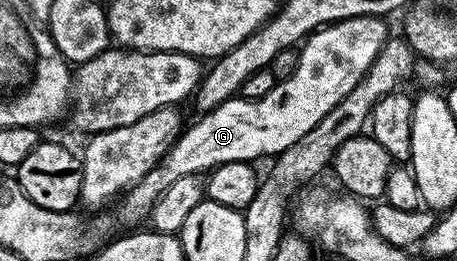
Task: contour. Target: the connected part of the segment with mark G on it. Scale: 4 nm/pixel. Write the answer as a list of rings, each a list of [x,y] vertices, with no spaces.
[[[359,16],[316,29],[303,41],[302,47],[299,49],[300,57],[294,74],[290,74],[290,78],[285,80],[278,80],[274,90],[270,90],[270,94],[257,100],[243,98],[227,100],[214,110],[196,118],[200,120],[194,121],[193,124],[191,121],[168,149],[168,153],[160,159],[160,163],[153,166],[127,193],[128,201],[125,202],[124,208],[128,211],[128,220],[132,226],[139,225],[136,223],[143,216],[145,219],[151,213],[156,199],[170,186],[174,186],[174,182],[178,182],[178,178],[194,176],[205,170],[222,166],[226,162],[238,162],[239,160],[256,162],[259,156],[275,158],[281,152],[286,151],[288,147],[294,146],[300,138],[309,134],[310,130],[314,130],[314,126],[317,126],[318,122],[321,122],[330,110],[338,106],[350,94],[354,86],[358,86],[360,80],[370,70],[376,55],[379,54],[390,37],[388,22],[383,16]]]

